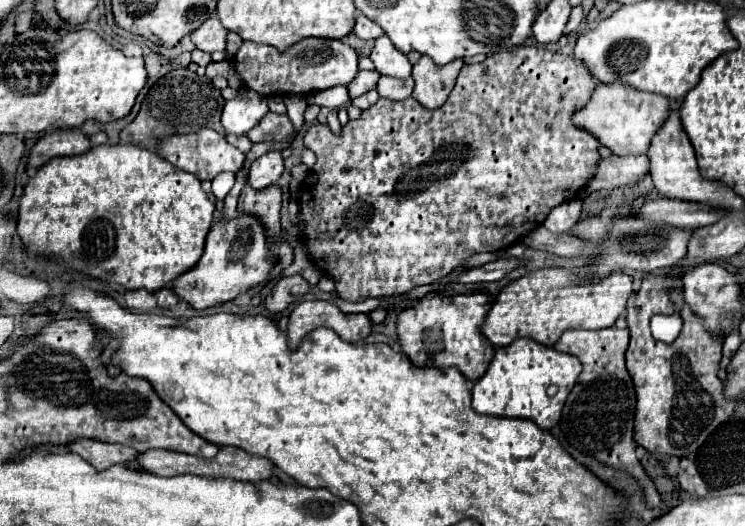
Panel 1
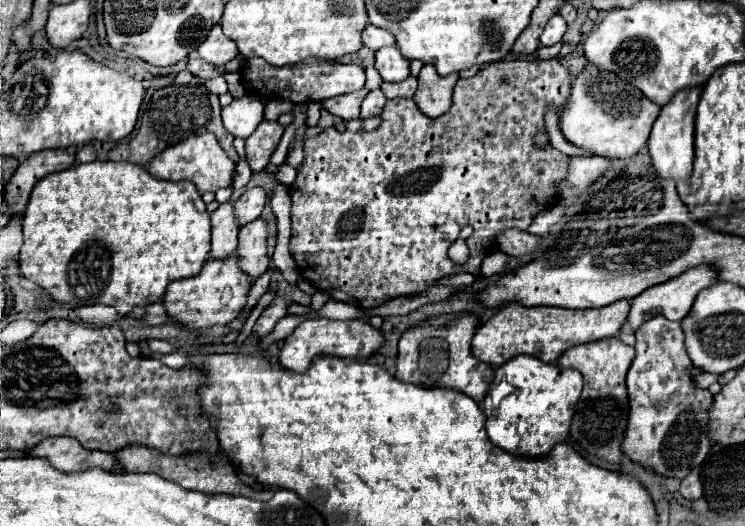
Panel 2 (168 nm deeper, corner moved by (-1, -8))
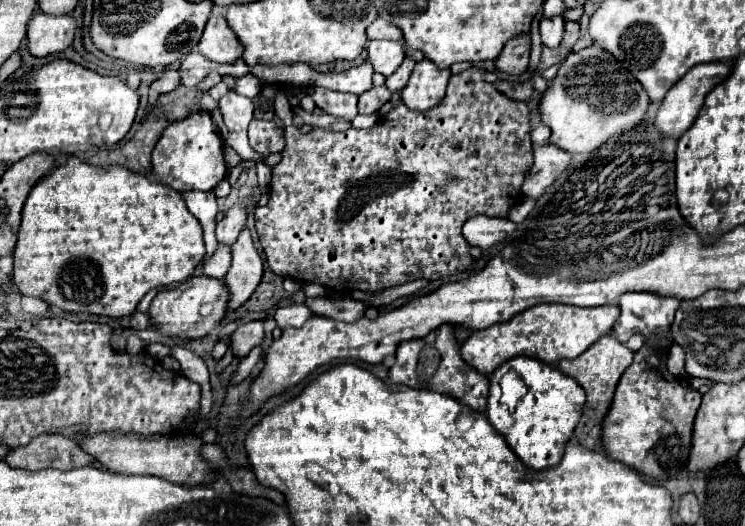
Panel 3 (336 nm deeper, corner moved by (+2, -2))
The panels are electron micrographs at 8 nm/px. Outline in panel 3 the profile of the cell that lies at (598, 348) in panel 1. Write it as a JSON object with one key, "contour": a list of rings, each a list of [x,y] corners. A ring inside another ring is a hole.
{"contour":[[[603,336],[591,348],[587,348],[581,356],[577,356],[577,360],[561,360],[557,364],[557,368],[563,374],[577,380],[579,386],[587,394],[587,402],[583,408],[581,420],[575,428],[575,436],[581,442],[581,446],[585,446],[589,450],[595,450],[601,446],[601,422],[603,422],[603,418],[611,406],[615,386],[617,386],[621,374],[631,366],[631,362],[633,362],[633,354],[631,354],[631,350],[627,350],[625,344],[621,344],[615,336]]]}

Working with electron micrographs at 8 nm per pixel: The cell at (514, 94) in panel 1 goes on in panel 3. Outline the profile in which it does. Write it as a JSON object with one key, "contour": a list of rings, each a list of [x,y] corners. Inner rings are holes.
{"contour":[[[469,68],[461,74],[451,76],[447,94],[437,104],[435,108],[427,112],[413,112],[405,104],[395,106],[381,122],[377,122],[373,128],[367,130],[355,130],[349,128],[347,132],[331,132],[331,130],[321,130],[315,128],[315,132],[301,134],[301,130],[293,124],[293,112],[287,96],[283,92],[277,94],[275,98],[275,114],[283,120],[285,124],[285,148],[281,152],[281,162],[273,166],[271,172],[271,192],[269,192],[269,202],[265,206],[255,208],[255,228],[259,234],[259,242],[263,246],[263,252],[267,256],[269,268],[277,276],[289,276],[297,282],[309,284],[321,284],[329,288],[331,292],[337,294],[347,294],[351,290],[363,290],[363,292],[381,292],[399,284],[407,284],[419,278],[425,280],[439,280],[447,276],[459,276],[471,270],[471,254],[469,254],[469,244],[461,236],[461,228],[465,220],[485,214],[485,216],[501,216],[505,218],[507,212],[523,198],[521,196],[521,184],[525,180],[525,172],[531,168],[533,162],[533,148],[529,142],[529,108],[525,102],[511,100],[505,94],[497,92],[493,84],[483,82],[483,70],[479,68]]]}

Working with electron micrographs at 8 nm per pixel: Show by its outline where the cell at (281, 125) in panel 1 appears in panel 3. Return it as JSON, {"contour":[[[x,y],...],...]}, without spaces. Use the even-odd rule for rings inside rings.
{"contour":[[[253,120],[249,124],[249,144],[261,156],[281,152],[285,144],[283,128],[279,128],[273,120]]]}

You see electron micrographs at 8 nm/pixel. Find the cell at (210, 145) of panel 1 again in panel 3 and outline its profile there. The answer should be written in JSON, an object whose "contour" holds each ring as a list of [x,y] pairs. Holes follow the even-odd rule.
{"contour":[[[193,112],[185,120],[173,122],[163,130],[159,142],[153,148],[153,174],[161,184],[167,184],[177,192],[209,192],[225,178],[227,166],[223,160],[223,140],[215,132],[207,112]]]}

